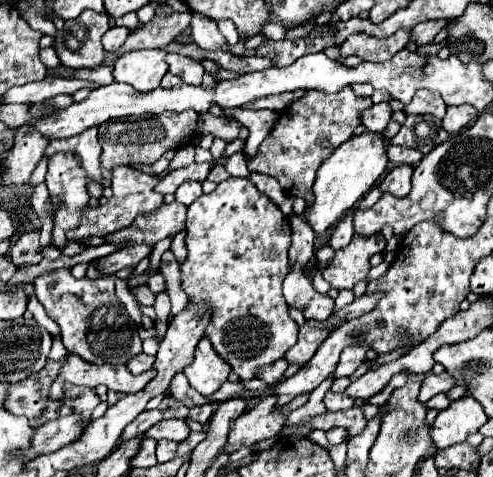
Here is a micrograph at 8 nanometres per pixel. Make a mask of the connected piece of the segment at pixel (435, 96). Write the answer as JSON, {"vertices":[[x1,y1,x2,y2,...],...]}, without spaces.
{"vertices":[[419,90,419,92,415,92,413,100,403,108,403,112,415,114,415,116,429,114,429,116,435,116,435,118,443,118,445,108,447,108,447,104,443,104,443,98,439,96,439,92]]}

